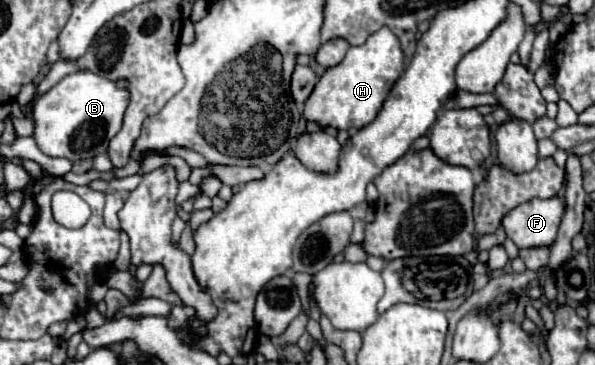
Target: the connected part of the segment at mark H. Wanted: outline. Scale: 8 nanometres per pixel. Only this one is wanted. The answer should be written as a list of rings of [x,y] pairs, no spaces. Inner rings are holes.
[[[381,27],[375,31],[365,45],[349,47],[341,65],[327,69],[317,81],[309,101],[305,105],[305,119],[319,123],[321,127],[333,129],[361,129],[369,125],[391,91],[393,83],[401,77],[405,69],[405,53],[397,35],[389,27]]]

